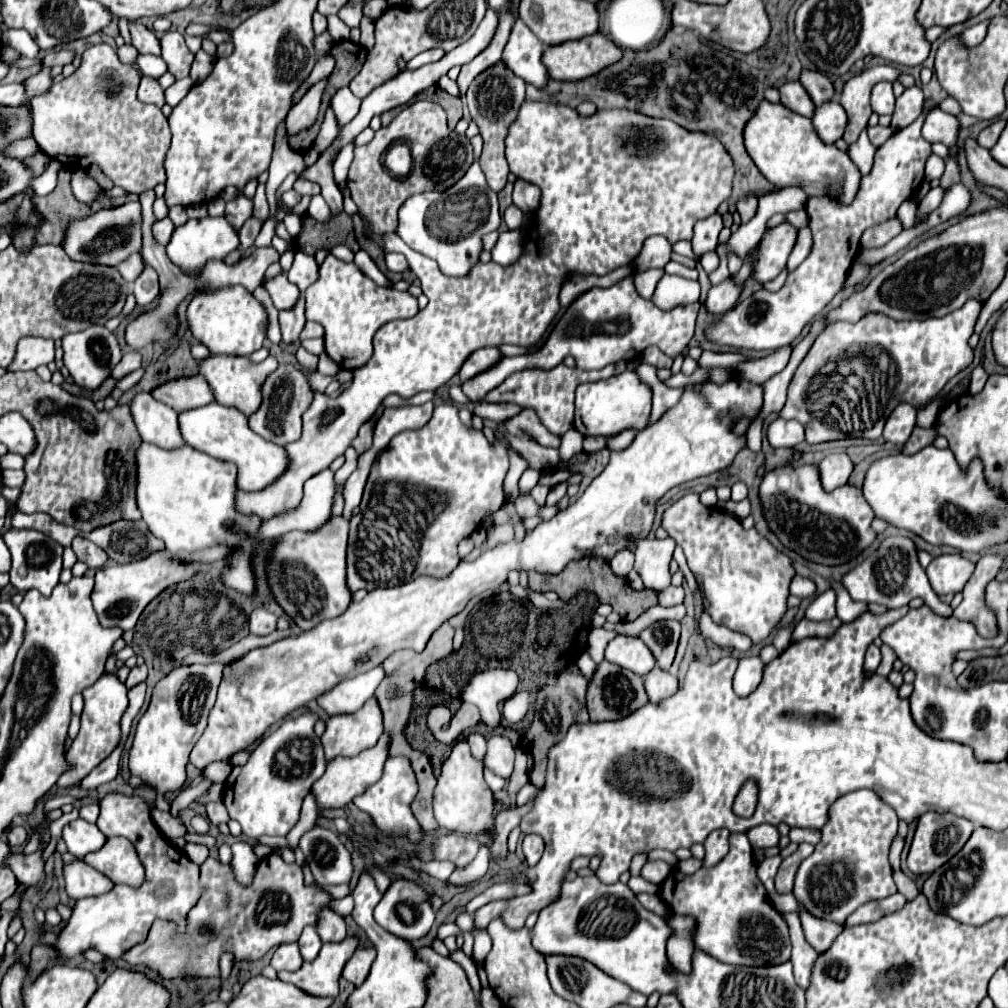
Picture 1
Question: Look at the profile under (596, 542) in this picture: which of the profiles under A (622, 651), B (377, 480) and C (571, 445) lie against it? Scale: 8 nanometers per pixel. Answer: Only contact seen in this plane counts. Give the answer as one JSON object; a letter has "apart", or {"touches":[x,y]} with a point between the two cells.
{"A":"apart","B":{"touches":[417,577]},"C":"apart"}

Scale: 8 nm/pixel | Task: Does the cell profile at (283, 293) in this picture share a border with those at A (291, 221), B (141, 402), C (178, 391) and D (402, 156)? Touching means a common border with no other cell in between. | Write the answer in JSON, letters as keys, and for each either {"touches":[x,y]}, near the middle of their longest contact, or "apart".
{"A":"apart","B":"apart","C":"apart","D":"apart"}

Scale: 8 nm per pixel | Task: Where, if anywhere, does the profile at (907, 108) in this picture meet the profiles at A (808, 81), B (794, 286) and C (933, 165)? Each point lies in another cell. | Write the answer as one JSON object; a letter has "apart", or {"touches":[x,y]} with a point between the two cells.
{"A":"apart","B":{"touches":[909,123]},"C":"apart"}

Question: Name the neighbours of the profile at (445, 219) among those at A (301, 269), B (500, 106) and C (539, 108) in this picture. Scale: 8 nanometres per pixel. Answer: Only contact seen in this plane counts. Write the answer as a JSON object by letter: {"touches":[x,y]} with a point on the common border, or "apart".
{"A":"apart","B":{"touches":[485,178]},"C":{"touches":[432,259]}}

